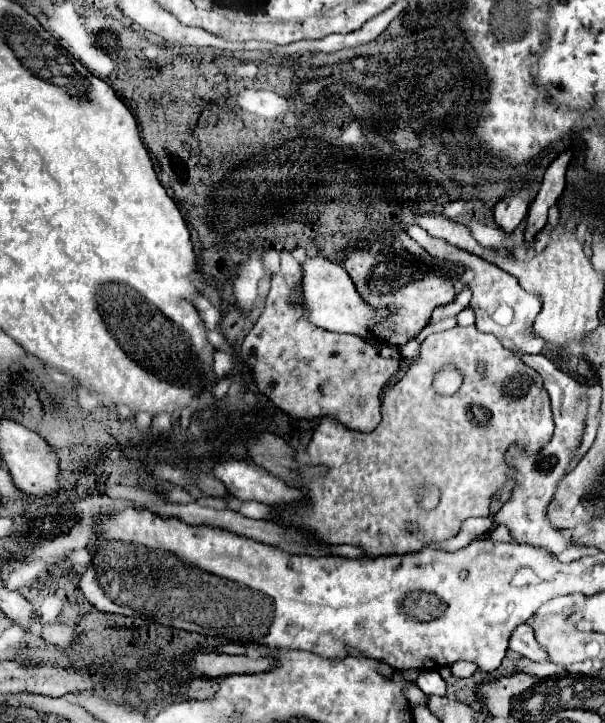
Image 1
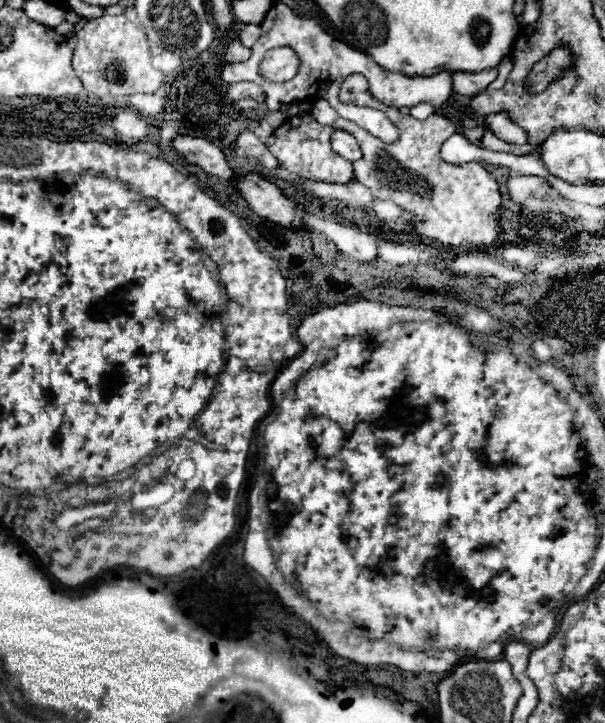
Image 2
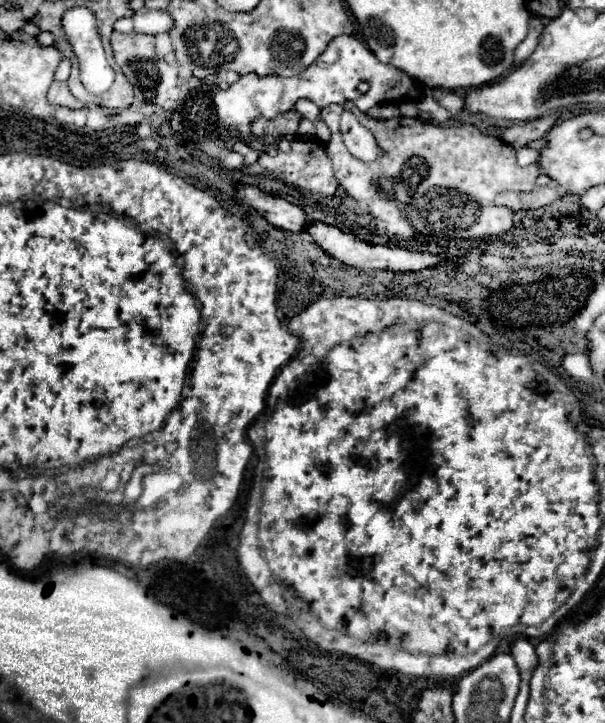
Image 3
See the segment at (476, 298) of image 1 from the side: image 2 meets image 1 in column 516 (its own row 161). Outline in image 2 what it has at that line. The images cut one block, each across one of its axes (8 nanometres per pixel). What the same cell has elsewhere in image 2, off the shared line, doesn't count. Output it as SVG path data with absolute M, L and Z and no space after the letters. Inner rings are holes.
M312 116L306 118L288 118L280 128L274 130L274 134L268 138L268 150L280 160L280 164L302 178L310 180L322 180L322 182L336 182L336 184L348 184L354 178L354 166L350 160L340 158L332 150L332 126L322 126Z

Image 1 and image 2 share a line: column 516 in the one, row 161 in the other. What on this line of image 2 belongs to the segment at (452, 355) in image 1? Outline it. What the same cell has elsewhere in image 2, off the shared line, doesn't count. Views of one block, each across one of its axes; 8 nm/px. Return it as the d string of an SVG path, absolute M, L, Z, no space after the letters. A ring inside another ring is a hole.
M324 98L314 100L312 116L320 124L342 128L358 140L364 156L362 160L354 162L354 180L368 186L374 198L390 200L396 206L408 210L416 218L412 227L418 234L436 238L438 242L450 246L490 244L496 238L498 210L502 202L498 182L490 176L488 170L484 170L484 166L476 162L452 166L438 154L444 140L456 132L450 120L432 114L426 120L416 122L416 118L402 116L396 108L388 110L388 118L398 128L400 138L394 144L384 144L382 140L368 134L364 128L338 116L338 112ZM452 170L458 172L456 180L450 176Z

